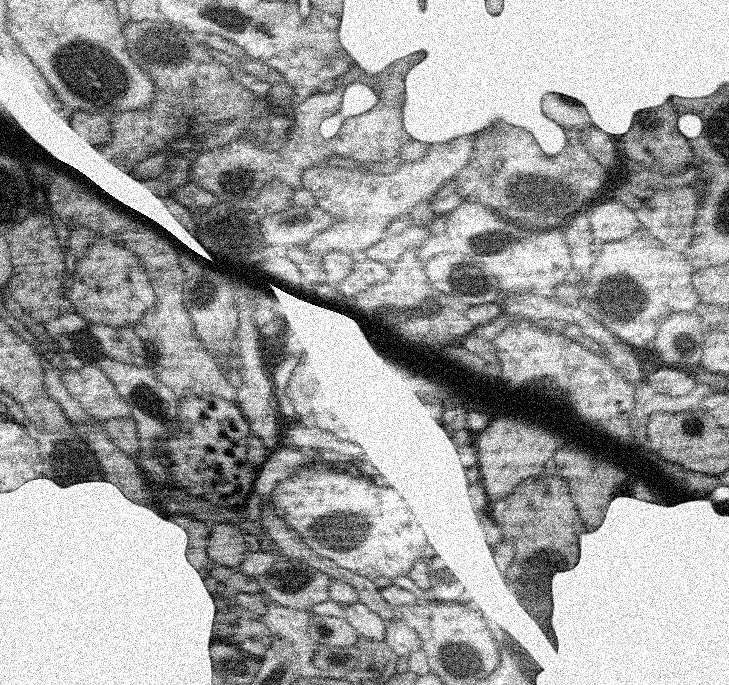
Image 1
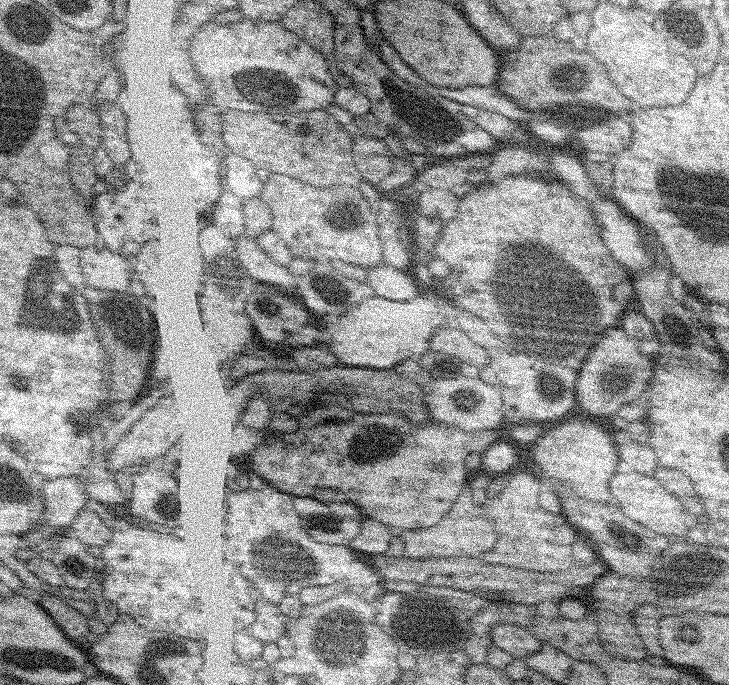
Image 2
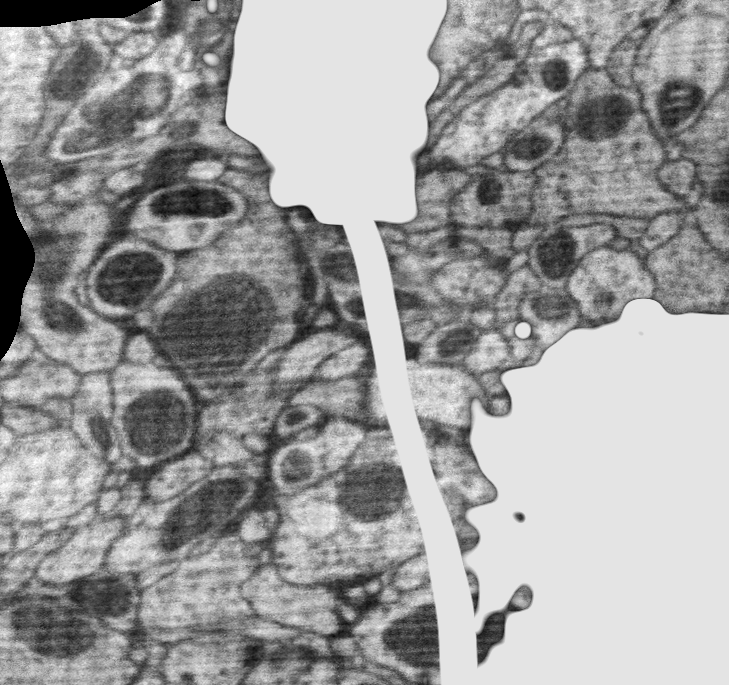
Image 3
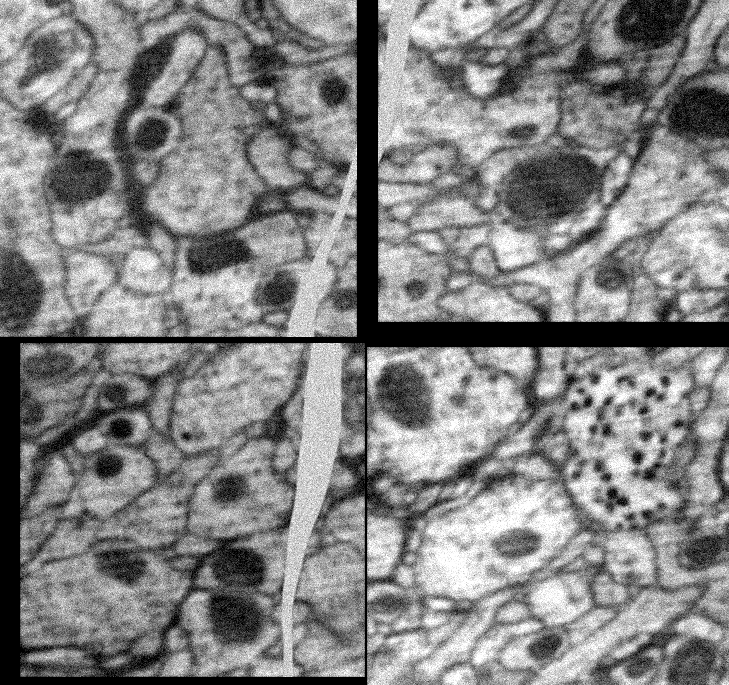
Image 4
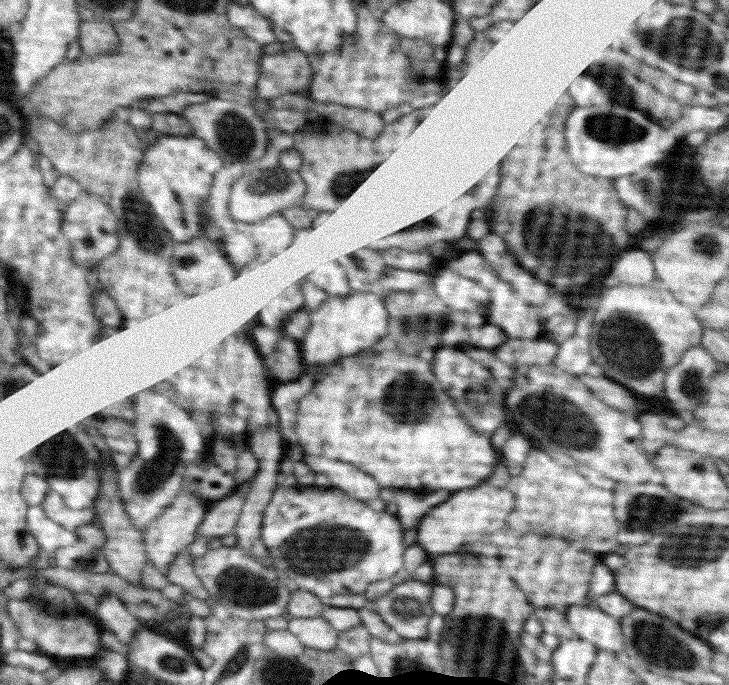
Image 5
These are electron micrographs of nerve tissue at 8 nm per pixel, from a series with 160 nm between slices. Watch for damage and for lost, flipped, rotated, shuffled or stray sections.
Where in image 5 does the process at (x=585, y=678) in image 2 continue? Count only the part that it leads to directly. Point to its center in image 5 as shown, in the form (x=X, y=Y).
(x=609, y=677)

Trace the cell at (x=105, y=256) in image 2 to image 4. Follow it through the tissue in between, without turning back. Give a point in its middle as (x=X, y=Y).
(x=704, y=248)

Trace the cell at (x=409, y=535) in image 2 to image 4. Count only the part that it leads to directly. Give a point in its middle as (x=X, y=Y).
(x=371, y=546)

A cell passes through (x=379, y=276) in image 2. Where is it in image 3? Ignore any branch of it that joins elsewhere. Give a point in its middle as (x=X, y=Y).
(x=346, y=362)

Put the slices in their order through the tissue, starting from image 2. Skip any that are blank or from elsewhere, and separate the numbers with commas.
2, 3, 5, 1, 4

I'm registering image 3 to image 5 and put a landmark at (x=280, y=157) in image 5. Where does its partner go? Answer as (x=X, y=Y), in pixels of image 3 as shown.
(x=514, y=273)

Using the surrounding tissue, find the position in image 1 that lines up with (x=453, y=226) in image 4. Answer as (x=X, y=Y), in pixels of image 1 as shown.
(x=330, y=260)

